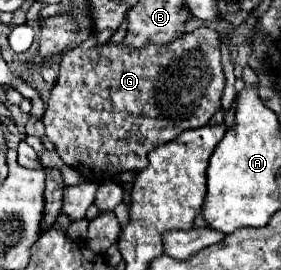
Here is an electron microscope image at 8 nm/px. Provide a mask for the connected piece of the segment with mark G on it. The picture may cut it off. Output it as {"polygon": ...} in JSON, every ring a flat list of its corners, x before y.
{"polygon":[[199,27,191,33,185,33,183,37,179,37,179,41,171,41,171,45,147,45,147,49,127,49,127,45,113,45,113,43,87,43,85,41,73,49,69,49,63,59,61,59,61,69,59,69,59,79,55,83,55,87,51,89,51,97,49,97,49,105,47,111,43,115,43,123,45,123,45,133,51,139,51,143,55,143,59,157,63,159,63,163,67,163,69,167,77,169,87,181,93,183,105,183,107,177,111,179,111,175,117,175,121,171,141,171,149,165,147,161,147,153,167,141,171,141,177,133,183,133,187,129,197,129,207,125,207,121,221,111,221,95,225,89,225,75,221,69,221,53,219,53,219,33,209,29,209,27]]}

